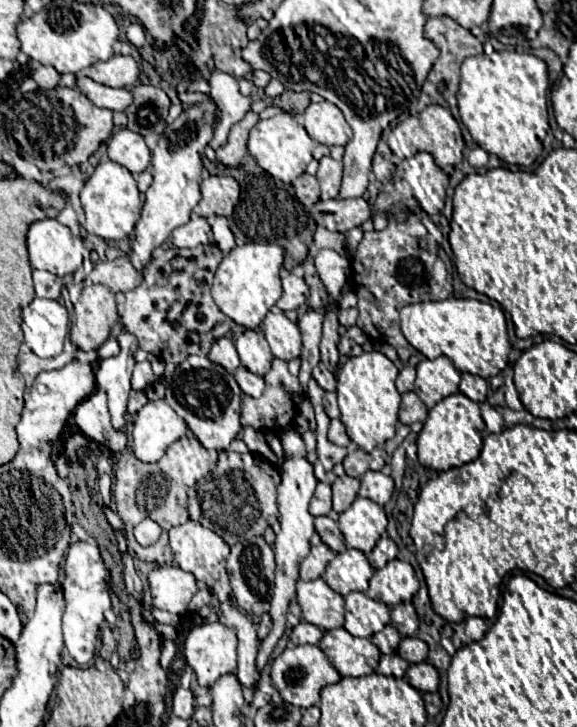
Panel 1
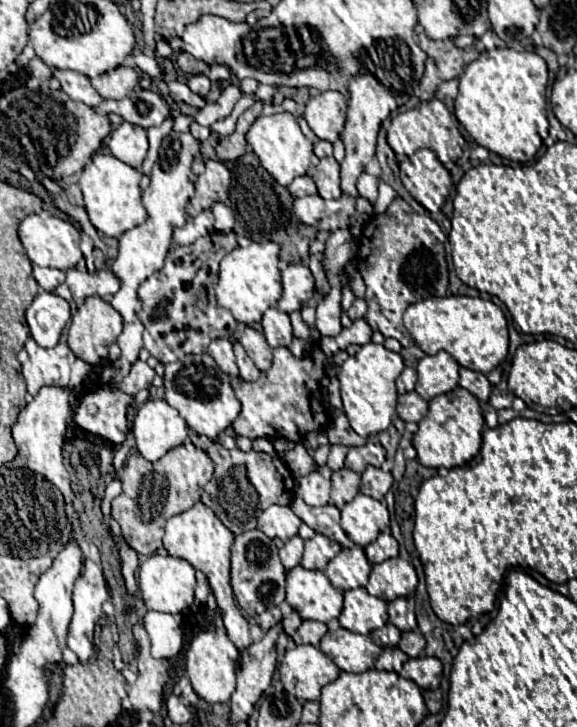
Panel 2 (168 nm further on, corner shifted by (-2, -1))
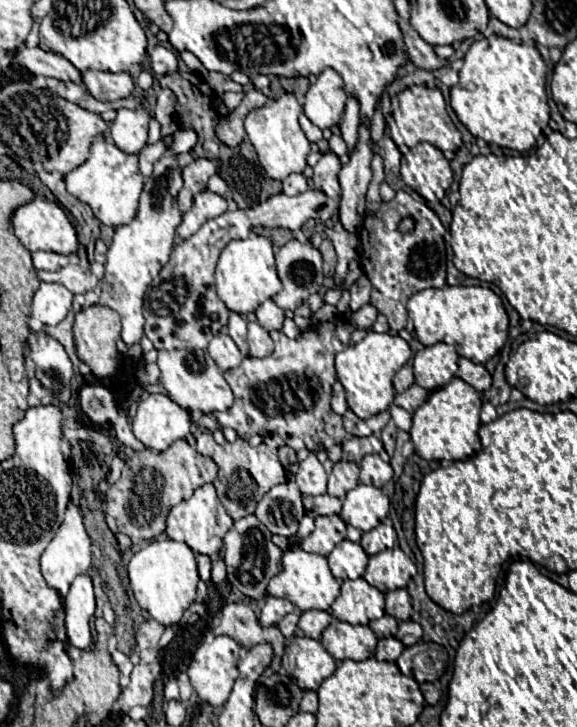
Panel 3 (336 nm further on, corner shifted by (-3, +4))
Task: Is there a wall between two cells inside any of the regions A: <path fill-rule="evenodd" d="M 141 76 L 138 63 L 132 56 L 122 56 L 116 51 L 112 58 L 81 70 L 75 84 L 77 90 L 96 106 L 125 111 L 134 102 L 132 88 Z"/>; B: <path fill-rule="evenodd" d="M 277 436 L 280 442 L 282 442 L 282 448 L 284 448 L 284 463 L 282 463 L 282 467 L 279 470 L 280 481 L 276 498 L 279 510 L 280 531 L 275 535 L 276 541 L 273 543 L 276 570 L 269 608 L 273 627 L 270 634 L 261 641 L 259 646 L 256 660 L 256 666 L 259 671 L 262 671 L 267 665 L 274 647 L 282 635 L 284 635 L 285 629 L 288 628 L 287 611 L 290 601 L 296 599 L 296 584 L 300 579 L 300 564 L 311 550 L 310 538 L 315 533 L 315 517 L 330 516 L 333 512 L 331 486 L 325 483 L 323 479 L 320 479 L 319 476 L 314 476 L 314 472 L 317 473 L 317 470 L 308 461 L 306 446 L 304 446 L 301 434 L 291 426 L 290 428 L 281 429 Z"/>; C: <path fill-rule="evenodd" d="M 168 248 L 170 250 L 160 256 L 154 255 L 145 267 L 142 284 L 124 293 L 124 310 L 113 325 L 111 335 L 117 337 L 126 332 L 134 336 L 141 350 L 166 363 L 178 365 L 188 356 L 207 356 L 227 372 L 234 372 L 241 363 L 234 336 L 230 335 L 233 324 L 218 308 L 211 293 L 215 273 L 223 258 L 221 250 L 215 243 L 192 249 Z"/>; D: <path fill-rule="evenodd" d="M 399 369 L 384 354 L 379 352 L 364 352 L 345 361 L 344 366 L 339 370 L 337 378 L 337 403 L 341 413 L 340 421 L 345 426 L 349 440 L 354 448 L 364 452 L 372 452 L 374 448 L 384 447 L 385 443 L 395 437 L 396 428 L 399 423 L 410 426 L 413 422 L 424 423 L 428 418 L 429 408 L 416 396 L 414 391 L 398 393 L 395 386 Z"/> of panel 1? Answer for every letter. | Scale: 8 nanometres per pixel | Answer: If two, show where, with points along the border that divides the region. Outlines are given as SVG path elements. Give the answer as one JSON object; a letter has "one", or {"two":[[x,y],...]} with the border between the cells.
{"A":{"two":[[78,74],[86,75],[95,81],[112,87],[131,88]]},"B":{"two":[[320,479],[308,504],[308,511],[314,517]]},"C":{"two":[[229,334],[220,337],[210,347],[207,355]]},"D":{"two":[[401,393],[398,409],[399,422]]}}

